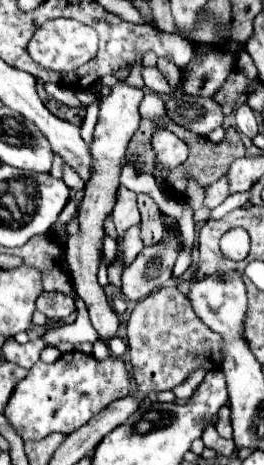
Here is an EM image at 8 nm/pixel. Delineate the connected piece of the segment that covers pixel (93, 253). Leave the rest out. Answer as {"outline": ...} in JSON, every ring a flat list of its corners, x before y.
{"outline":[[118,84,112,88,110,96,104,96,100,102,100,114,98,122,94,128,94,138,90,144,90,154,92,154,92,172,90,172,90,184,84,188,84,198,80,204,80,234,68,238,68,248,66,248,66,260,72,270,72,280,76,284,78,296,84,300,90,320,94,330,98,332,100,340,110,340,116,336,118,330,118,314,110,306,104,288,96,280,98,272,98,262,100,262,100,250,102,250,102,236,104,236,104,218,106,214,112,212,114,208,114,192,120,186,120,170,122,170,122,160,126,158,126,148,134,132,138,130,140,124,140,114,138,106,142,100,142,90]]}

